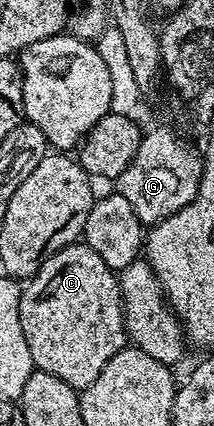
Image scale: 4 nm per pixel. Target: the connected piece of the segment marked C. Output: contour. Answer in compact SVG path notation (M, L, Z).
M85 242L57 250L36 270L21 291L19 313L32 365L76 390L88 388L105 362L129 344L119 277Z

